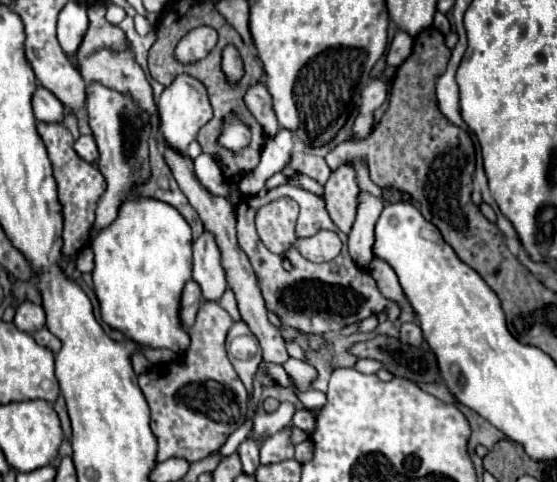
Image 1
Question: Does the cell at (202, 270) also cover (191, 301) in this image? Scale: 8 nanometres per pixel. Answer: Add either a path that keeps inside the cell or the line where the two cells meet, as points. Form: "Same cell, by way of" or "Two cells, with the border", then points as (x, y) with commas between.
Two cells, with the border (192, 279), (195, 280), (195, 282), (197, 282), (197, 284), (199, 284), (199, 286), (201, 287), (203, 300)

